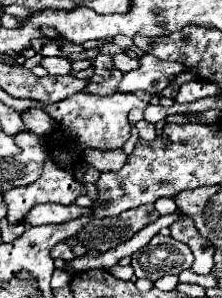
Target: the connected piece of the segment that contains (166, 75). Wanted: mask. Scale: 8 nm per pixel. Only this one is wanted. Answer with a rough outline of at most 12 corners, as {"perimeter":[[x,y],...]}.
{"perimeter":[[143,55],[141,67],[123,75],[117,91],[161,93],[183,63]]}

